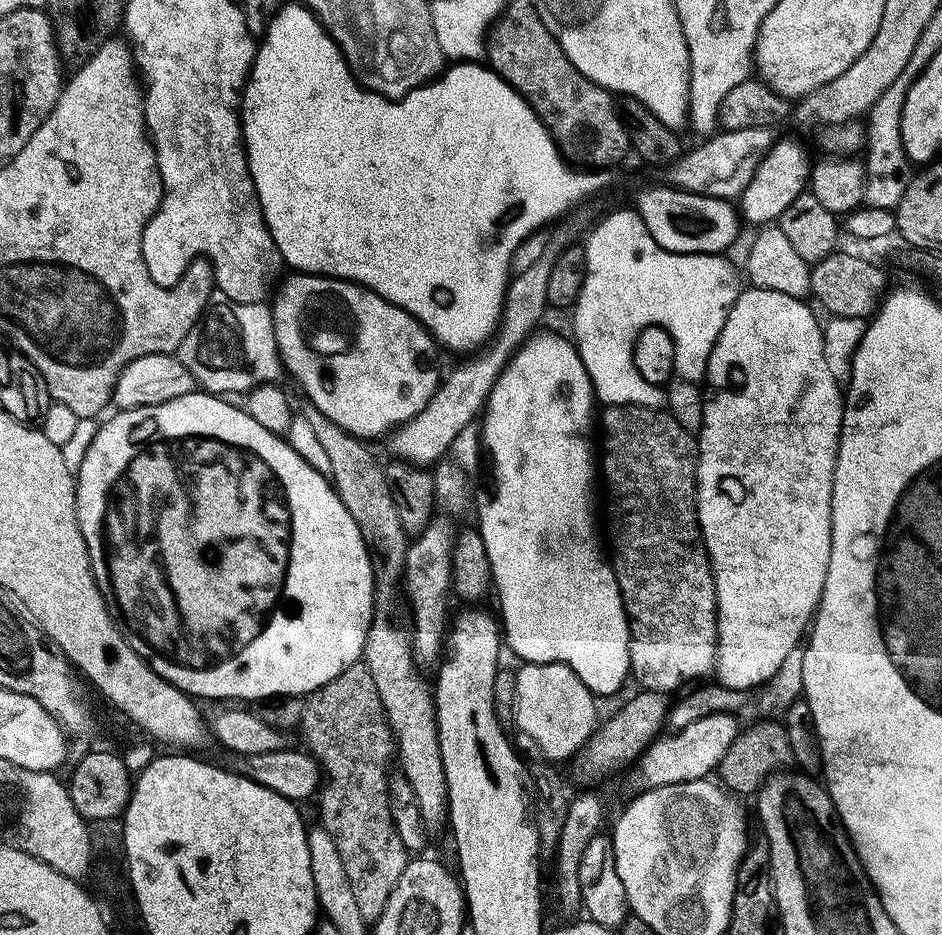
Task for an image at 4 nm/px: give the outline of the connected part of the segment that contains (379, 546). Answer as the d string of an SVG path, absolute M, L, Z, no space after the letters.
M305 403L303 407L302 414L306 422L310 422L314 435L318 442L322 442L326 455L330 457L331 483L342 498L346 510L350 510L350 518L354 518L374 557L372 625L366 634L362 662L370 670L374 686L378 686L388 725L395 735L399 771L403 772L413 787L425 827L434 830L448 818L448 787L436 729L434 692L429 681L427 684L416 677L418 664L413 659L413 633L409 628L410 620L405 605L404 608L400 605L402 588L398 581L404 570L410 536L402 530L402 522L398 522L398 510L394 510L394 498L390 498L390 486L384 477L381 461L372 457L371 450L364 445L367 443L330 422L330 418L326 418L326 414L322 414L322 410L313 404Z

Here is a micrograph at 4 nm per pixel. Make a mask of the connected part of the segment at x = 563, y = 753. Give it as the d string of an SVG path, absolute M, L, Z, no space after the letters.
M558 662L545 664L521 663L516 674L515 727L520 727L552 760L571 761L598 727L597 697L570 670Z

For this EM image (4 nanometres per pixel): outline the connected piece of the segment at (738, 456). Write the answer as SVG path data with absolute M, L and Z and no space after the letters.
M745 287L741 291L740 297L734 302L734 306L726 314L726 326L722 326L722 334L718 334L718 342L714 342L714 350L710 350L710 362L708 363L708 374L706 377L707 387L712 387L711 396L704 402L704 421L700 423L698 433L698 455L696 457L696 513L700 523L700 536L704 539L704 548L708 551L708 561L712 567L712 577L716 587L716 671L715 679L726 687L734 690L749 691L756 690L763 686L771 678L778 666L781 665L785 657L789 656L789 651L802 644L802 639L809 631L810 625L815 617L816 609L820 607L822 590L826 582L826 570L830 566L830 546L832 545L832 491L834 490L834 470L836 469L836 455L840 445L840 427L844 417L844 398L842 386L830 374L826 367L826 354L824 353L824 333L821 321L816 321L816 316L804 305L805 301L798 296L790 294L778 294L778 290L766 290L765 288Z

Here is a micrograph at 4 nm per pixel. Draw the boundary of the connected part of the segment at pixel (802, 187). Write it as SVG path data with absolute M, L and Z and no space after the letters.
M773 139L770 150L762 162L758 162L758 170L754 170L754 178L750 178L750 186L746 186L738 198L738 212L743 223L768 226L779 221L783 211L806 192L813 163L813 157L808 157L807 150L798 141Z

